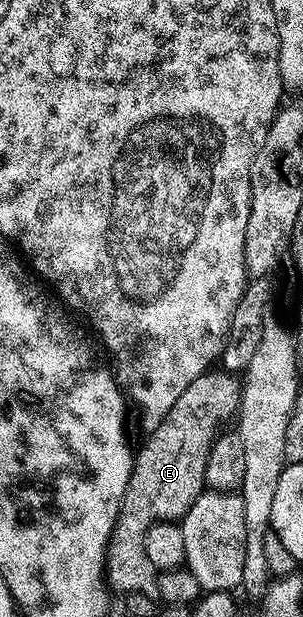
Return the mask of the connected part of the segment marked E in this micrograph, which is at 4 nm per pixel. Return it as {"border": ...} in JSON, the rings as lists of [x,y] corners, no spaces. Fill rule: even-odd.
{"border":[[[213,368],[207,370],[174,404],[167,418],[151,431],[148,443],[141,450],[137,449],[132,463],[132,475],[126,484],[124,499],[120,502],[120,511],[112,529],[112,540],[108,543],[106,559],[106,578],[113,591],[120,590],[124,594],[142,592],[142,596],[158,599],[157,569],[150,564],[150,556],[146,556],[146,532],[156,522],[176,522],[183,519],[184,513],[204,493],[206,483],[206,460],[210,456],[210,448],[214,444],[217,434],[221,433],[224,418],[235,419],[240,409],[240,392],[242,382],[233,371],[227,368]]]}

